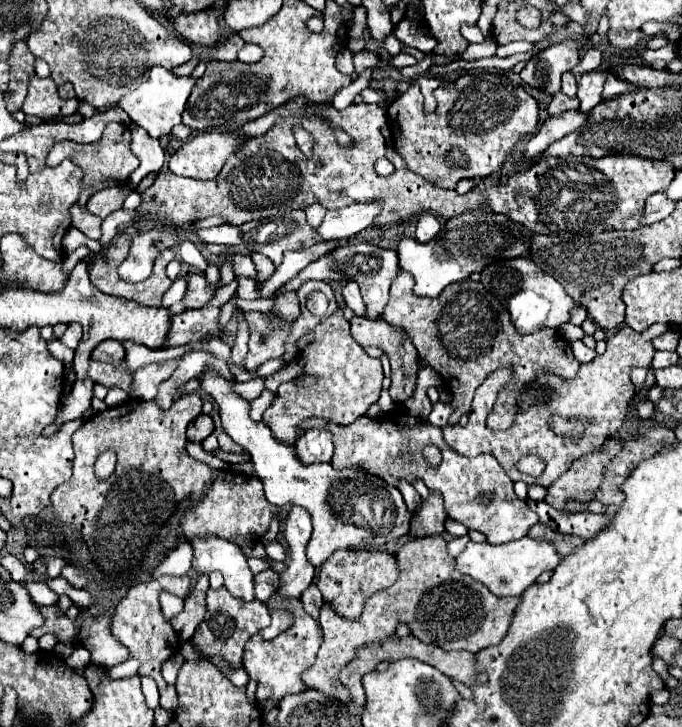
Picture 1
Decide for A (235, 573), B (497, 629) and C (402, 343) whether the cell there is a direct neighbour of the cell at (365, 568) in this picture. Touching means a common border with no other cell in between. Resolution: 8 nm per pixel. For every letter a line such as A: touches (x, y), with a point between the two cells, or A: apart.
A: apart
B: touches (368, 597)
C: apart

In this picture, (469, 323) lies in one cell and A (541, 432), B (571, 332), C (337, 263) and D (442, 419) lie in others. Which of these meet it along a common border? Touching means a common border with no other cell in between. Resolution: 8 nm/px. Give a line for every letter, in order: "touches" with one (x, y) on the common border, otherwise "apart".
A: touches (522, 393)
B: touches (562, 335)
C: touches (388, 295)
D: touches (452, 412)

